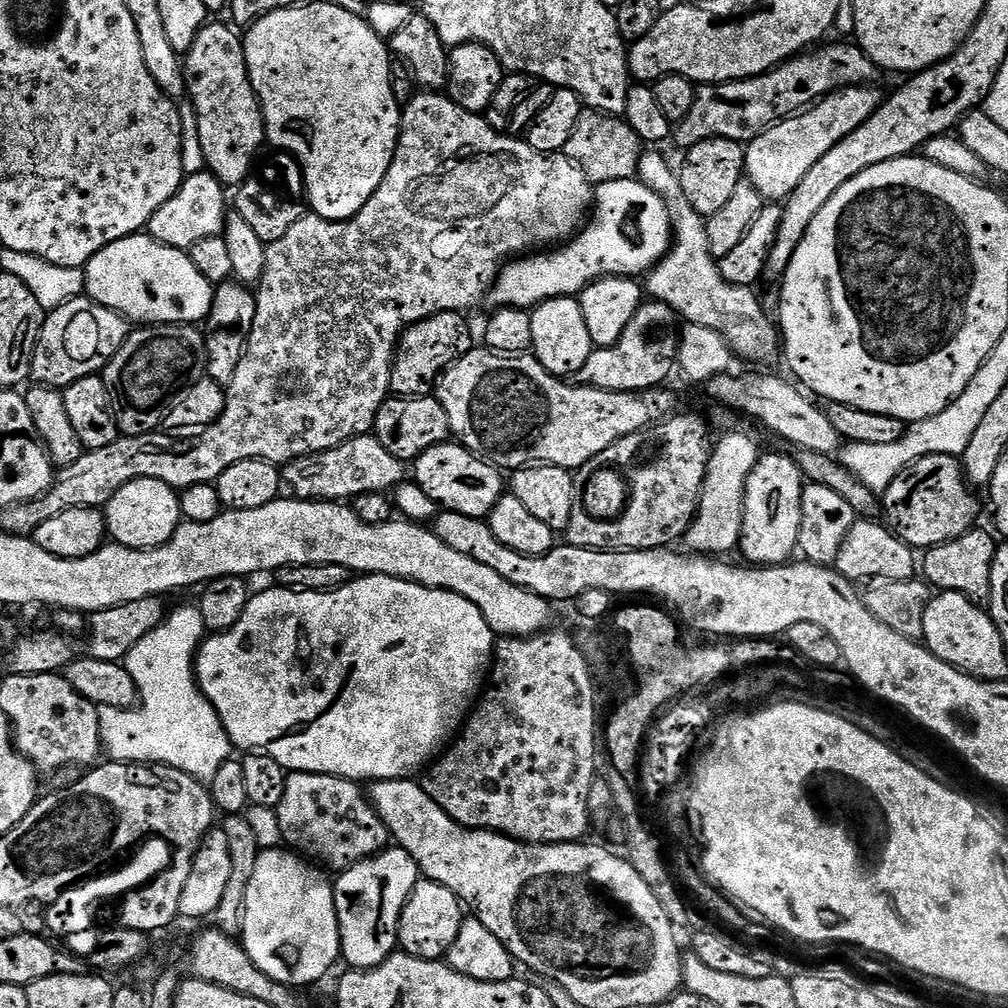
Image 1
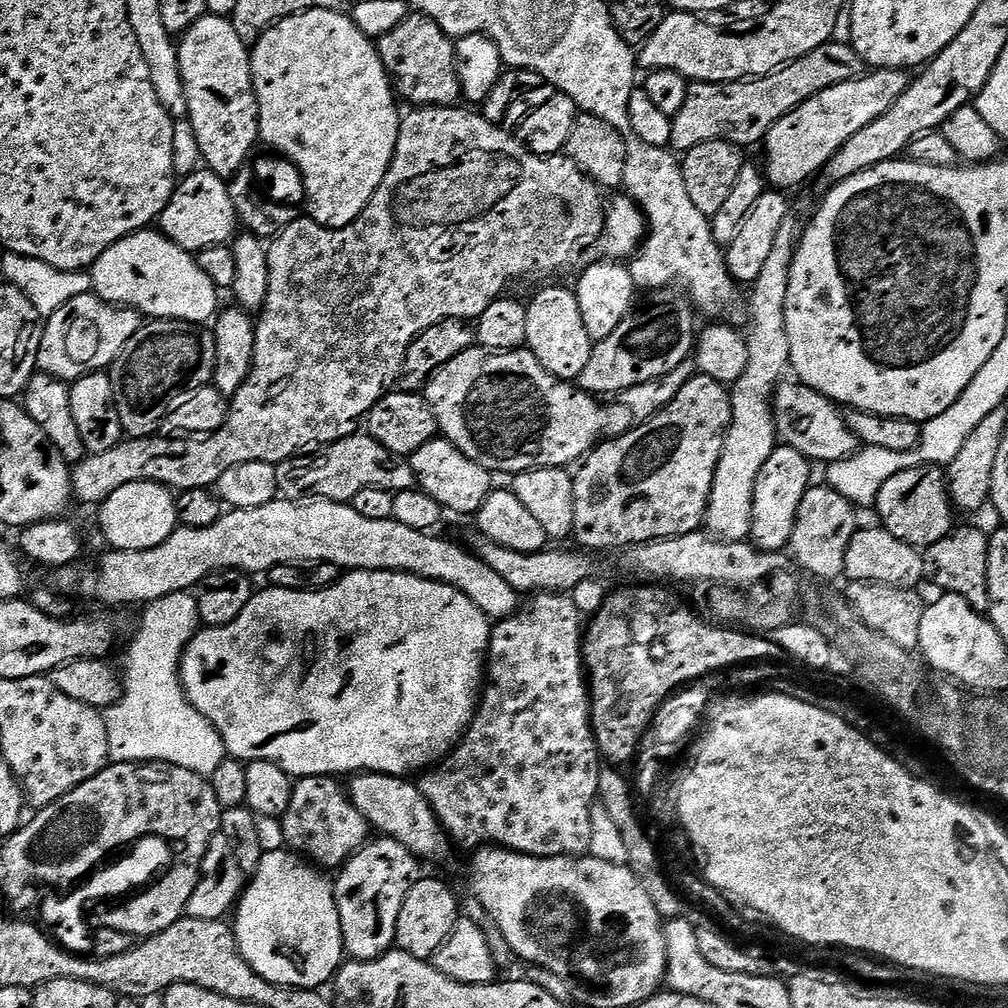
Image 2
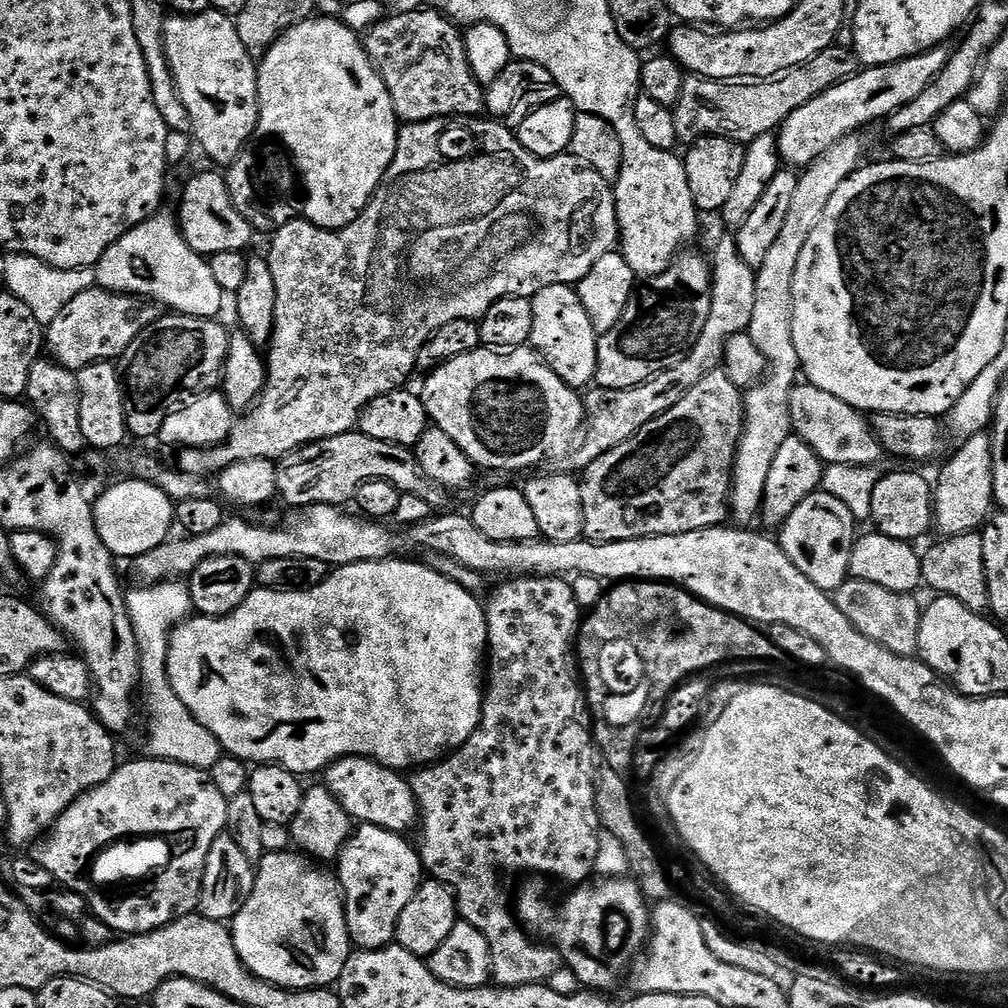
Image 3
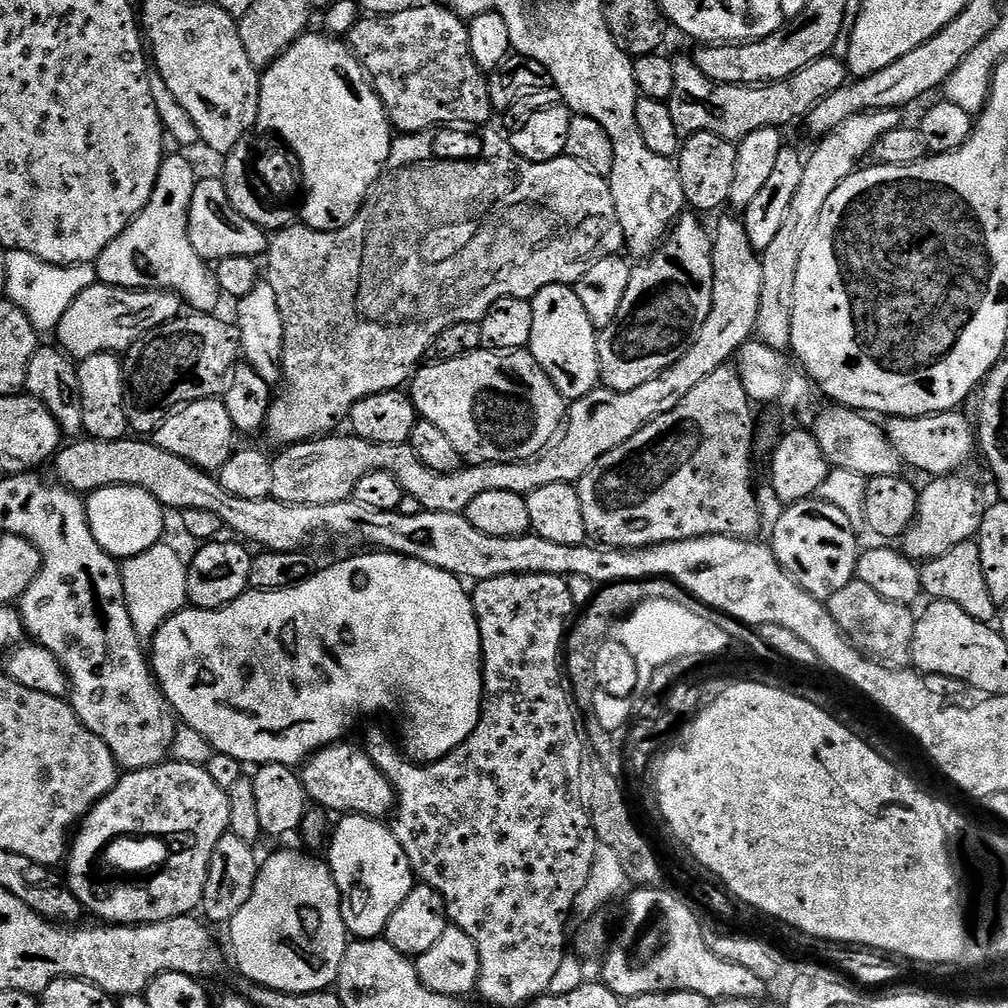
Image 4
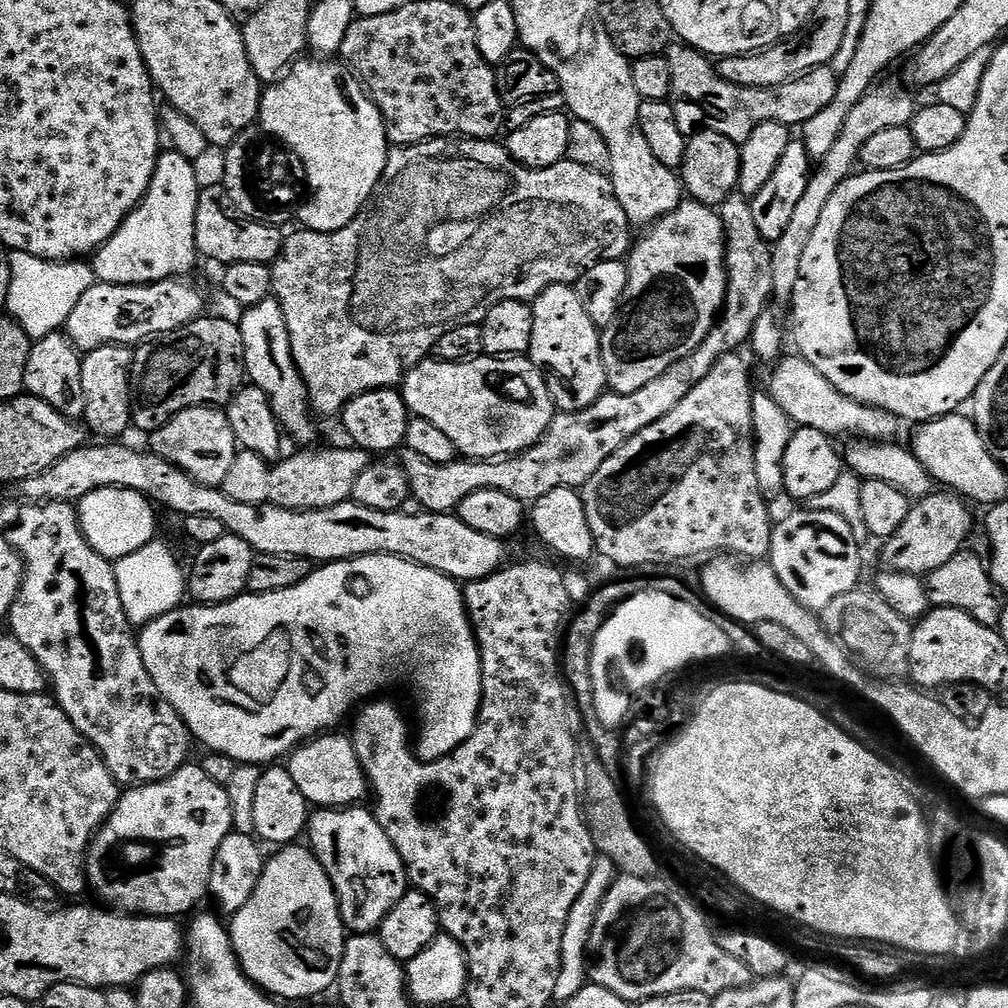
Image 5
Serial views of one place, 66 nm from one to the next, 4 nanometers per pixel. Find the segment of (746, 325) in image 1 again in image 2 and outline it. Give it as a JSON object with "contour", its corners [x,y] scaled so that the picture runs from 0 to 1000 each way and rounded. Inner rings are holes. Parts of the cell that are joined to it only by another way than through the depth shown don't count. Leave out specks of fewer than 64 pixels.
{"contour":[[[624,134],[622,140],[617,187],[623,197],[637,207],[641,219],[641,237],[625,258],[632,287],[654,288],[674,284],[697,313],[699,310],[706,313],[702,315],[718,315],[730,298],[732,283],[722,270],[720,250],[708,236],[704,215],[688,204],[685,191],[681,189],[676,160],[663,147],[641,145],[641,141],[632,135]]]}

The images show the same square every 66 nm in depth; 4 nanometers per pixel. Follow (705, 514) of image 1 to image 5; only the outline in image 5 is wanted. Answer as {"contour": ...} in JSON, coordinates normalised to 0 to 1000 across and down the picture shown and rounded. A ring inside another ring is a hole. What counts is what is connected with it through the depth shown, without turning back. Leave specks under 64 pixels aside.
{"contour":[[[866,86],[851,101],[851,105],[847,105],[847,109],[839,117],[833,130],[831,141],[827,141],[823,153],[819,153],[816,161],[807,170],[804,181],[800,185],[800,192],[796,192],[792,205],[784,216],[784,224],[780,224],[776,236],[772,236],[765,243],[768,272],[766,294],[769,297],[785,299],[788,284],[792,284],[792,272],[796,268],[796,252],[800,252],[800,244],[804,244],[808,224],[812,224],[812,219],[815,216],[815,208],[819,208],[819,200],[823,200],[827,188],[831,188],[833,182],[846,174],[848,167],[845,166],[850,166],[855,145],[859,145],[859,141],[863,141],[863,137],[867,137],[867,133],[873,132],[874,129],[883,129],[887,125],[902,126],[905,118],[909,116],[911,103],[905,100],[903,92],[896,91],[893,87],[873,86]]]}

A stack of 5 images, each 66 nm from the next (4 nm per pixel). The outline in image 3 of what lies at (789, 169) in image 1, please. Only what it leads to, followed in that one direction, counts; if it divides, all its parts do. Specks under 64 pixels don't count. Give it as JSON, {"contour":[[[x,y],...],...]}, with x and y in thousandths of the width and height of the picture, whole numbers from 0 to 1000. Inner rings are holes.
{"contour":[[[934,46],[886,63],[861,65],[839,77],[839,81],[812,93],[812,97],[804,97],[800,105],[792,105],[772,128],[770,140],[775,160],[786,169],[803,167],[835,137],[850,134],[860,123],[880,120],[892,107],[907,101],[907,97],[931,77],[941,55],[941,49]]]}

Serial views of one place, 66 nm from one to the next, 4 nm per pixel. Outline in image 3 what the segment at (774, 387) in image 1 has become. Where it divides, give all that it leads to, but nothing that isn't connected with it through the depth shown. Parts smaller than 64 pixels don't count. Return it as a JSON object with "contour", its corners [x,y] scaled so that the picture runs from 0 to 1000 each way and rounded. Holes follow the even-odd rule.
{"contour":[[[794,379],[787,384],[782,402],[787,430],[793,433],[796,438],[800,438],[800,442],[804,442],[804,446],[808,446],[808,450],[812,450],[812,454],[816,456],[818,461],[838,460],[844,464],[859,464],[872,461],[874,459],[872,456],[878,455],[877,443],[871,438],[858,410],[835,399],[835,395],[827,395],[827,391],[819,391],[819,387],[812,387],[812,383]]]}

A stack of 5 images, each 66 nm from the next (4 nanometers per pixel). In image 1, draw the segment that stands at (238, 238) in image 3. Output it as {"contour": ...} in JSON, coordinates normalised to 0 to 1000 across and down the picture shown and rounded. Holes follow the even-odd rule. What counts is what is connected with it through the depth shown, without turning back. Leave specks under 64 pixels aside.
{"contour":[[[205,169],[191,175],[184,175],[173,196],[169,196],[169,200],[165,200],[165,204],[161,204],[161,208],[157,208],[153,216],[149,216],[146,233],[170,246],[184,248],[190,246],[192,240],[200,240],[200,236],[219,233],[222,229],[222,217],[228,209],[228,198],[227,195],[226,198],[222,195],[222,190],[223,184]]]}

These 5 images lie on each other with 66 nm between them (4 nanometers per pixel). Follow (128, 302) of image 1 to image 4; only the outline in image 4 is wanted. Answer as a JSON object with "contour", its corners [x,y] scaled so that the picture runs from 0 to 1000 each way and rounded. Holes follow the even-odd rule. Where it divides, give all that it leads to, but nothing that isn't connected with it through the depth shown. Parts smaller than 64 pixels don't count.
{"contour":[[[167,153],[164,154],[161,165],[157,169],[157,181],[153,185],[153,192],[149,196],[149,200],[139,209],[133,216],[133,220],[129,224],[125,224],[125,228],[121,228],[121,232],[117,232],[117,236],[113,236],[113,240],[109,240],[109,244],[105,244],[105,248],[101,248],[101,252],[95,257],[95,277],[101,282],[111,282],[114,286],[161,286],[164,290],[174,290],[184,303],[187,302],[188,307],[193,308],[198,312],[210,312],[215,309],[218,298],[220,299],[220,291],[216,280],[214,279],[214,271],[208,265],[207,259],[201,258],[196,252],[196,248],[192,248],[192,244],[188,244],[188,228],[187,227],[187,209],[188,208],[188,196],[192,196],[192,188],[196,172],[194,167],[186,159],[183,153]]]}

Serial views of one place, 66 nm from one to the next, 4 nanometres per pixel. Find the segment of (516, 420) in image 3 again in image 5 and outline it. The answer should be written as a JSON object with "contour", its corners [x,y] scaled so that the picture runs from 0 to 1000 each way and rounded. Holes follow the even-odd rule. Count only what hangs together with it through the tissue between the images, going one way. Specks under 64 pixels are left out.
{"contour":[[[523,352],[519,353],[474,353],[471,357],[462,357],[458,361],[446,361],[436,355],[426,355],[418,361],[407,366],[401,372],[399,378],[399,392],[406,410],[409,413],[418,413],[423,415],[423,419],[431,419],[431,423],[435,423],[435,427],[438,427],[438,431],[442,431],[442,435],[446,435],[446,438],[450,438],[453,449],[457,453],[465,456],[495,456],[506,452],[512,452],[516,448],[520,448],[526,442],[530,442],[542,431],[542,427],[548,421],[548,416],[554,411],[552,400],[548,398],[546,387],[540,378],[540,370],[528,360]]]}

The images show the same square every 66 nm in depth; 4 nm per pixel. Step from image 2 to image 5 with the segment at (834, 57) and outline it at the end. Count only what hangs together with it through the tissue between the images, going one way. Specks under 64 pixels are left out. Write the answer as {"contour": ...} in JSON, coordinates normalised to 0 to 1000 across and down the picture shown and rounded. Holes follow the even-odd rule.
{"contour":[[[668,42],[664,44],[661,55],[665,62],[665,102],[669,117],[673,117],[673,129],[677,129],[681,136],[695,129],[708,129],[708,133],[717,133],[729,143],[736,144],[744,133],[748,133],[751,125],[756,125],[756,121],[776,121],[783,125],[796,125],[804,121],[815,113],[823,101],[827,101],[827,93],[831,93],[833,88],[833,75],[828,67],[819,63],[776,85],[741,87],[720,81],[707,61],[684,44]]]}

